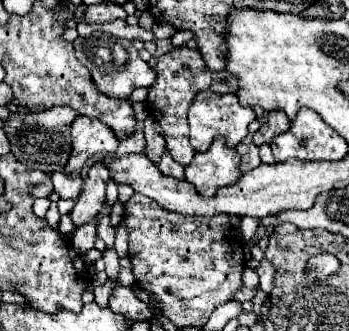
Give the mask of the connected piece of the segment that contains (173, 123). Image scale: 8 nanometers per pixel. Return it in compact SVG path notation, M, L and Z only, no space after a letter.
M176 48L164 56L158 58L156 64L156 82L154 86L148 90L148 108L154 120L158 120L158 124L164 130L164 138L166 138L166 150L170 152L170 156L186 166L188 162L192 162L194 158L194 148L188 142L188 108L194 100L194 96L202 90L216 90L216 92L236 92L236 78L228 72L228 70L220 70L220 72L212 72L202 54L194 48Z

